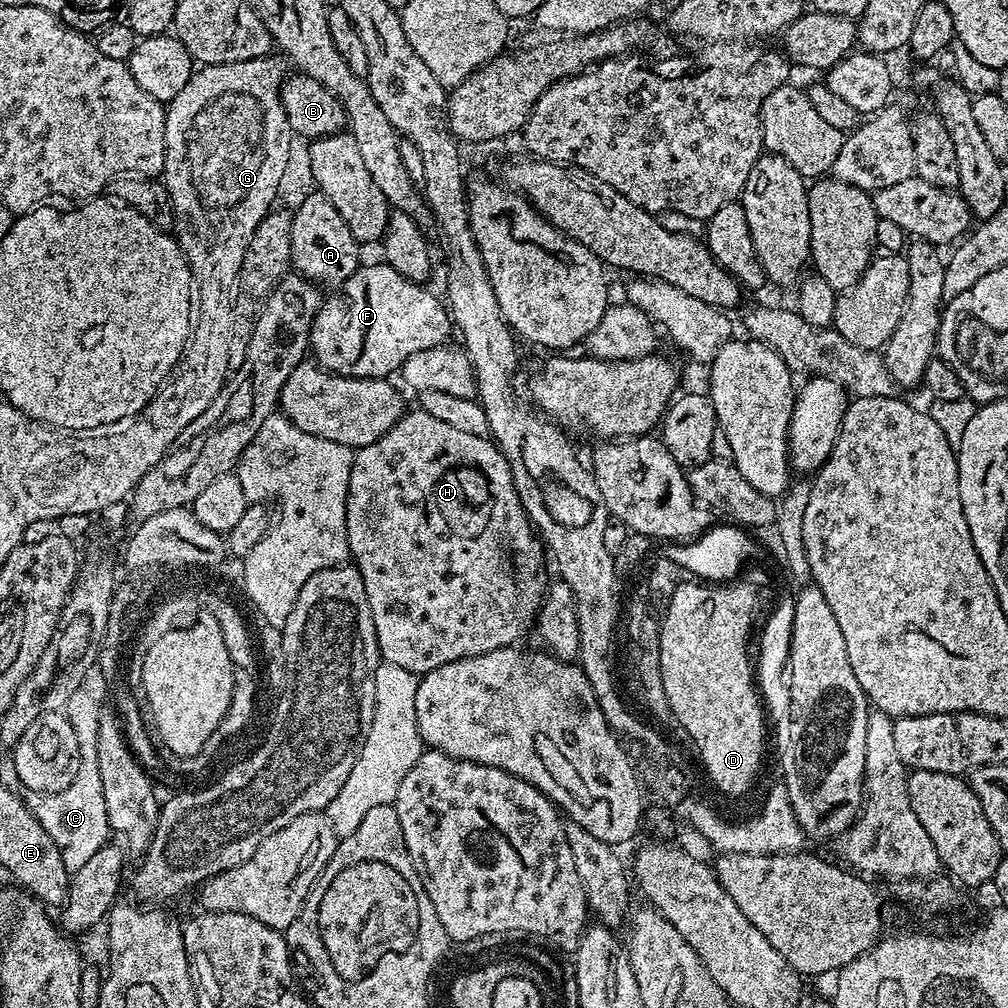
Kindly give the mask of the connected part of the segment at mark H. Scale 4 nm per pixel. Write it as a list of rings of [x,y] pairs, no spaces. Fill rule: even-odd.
[[[423,410],[415,411],[405,411],[393,428],[382,434],[376,442],[371,442],[365,448],[355,449],[346,498],[346,538],[351,563],[360,571],[362,582],[366,586],[366,602],[370,602],[370,614],[374,614],[374,630],[378,638],[381,661],[402,666],[402,670],[423,674],[438,666],[446,666],[446,662],[515,645],[516,639],[528,627],[531,629],[537,623],[537,612],[544,600],[545,589],[550,584],[550,577],[544,573],[545,553],[512,481],[508,459],[495,443],[488,436],[466,434],[465,431],[449,426]]]

